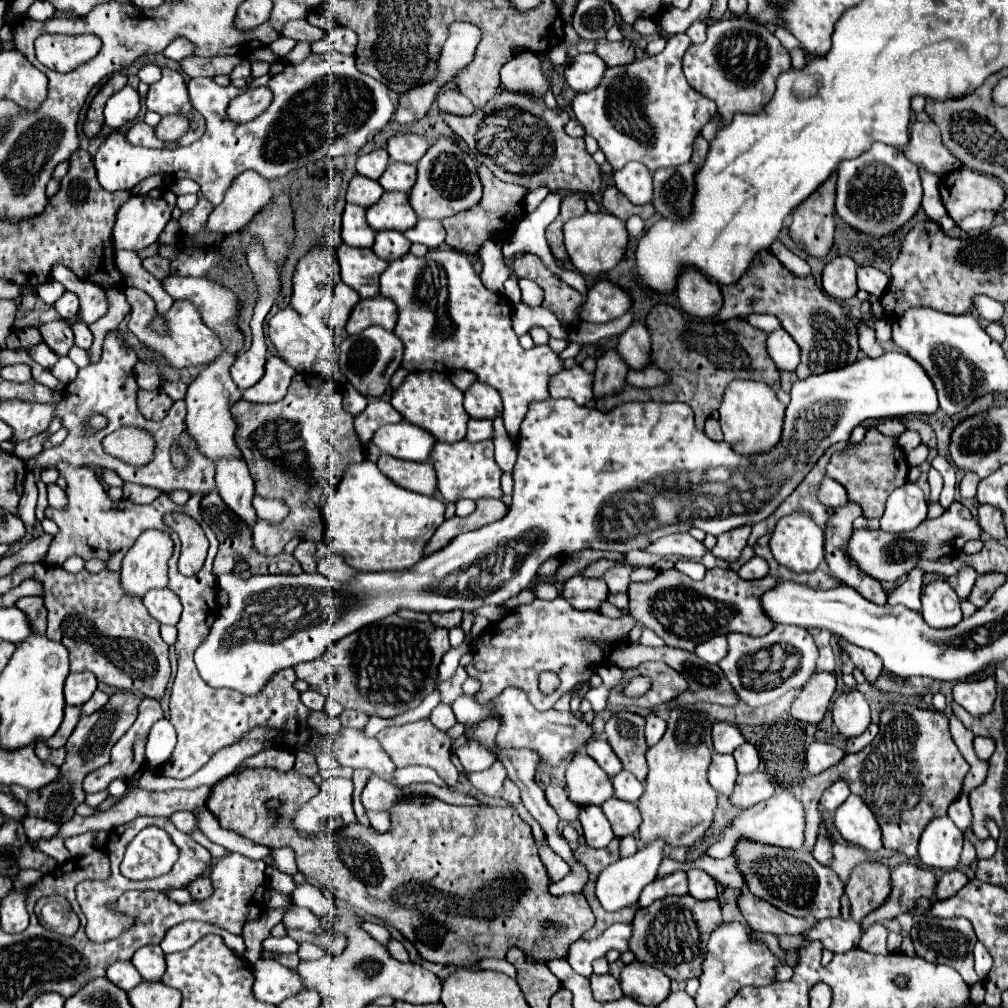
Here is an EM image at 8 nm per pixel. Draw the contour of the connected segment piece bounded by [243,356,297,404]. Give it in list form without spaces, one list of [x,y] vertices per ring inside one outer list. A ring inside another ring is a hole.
[[[271,356],[265,366],[263,380],[257,382],[255,386],[243,390],[243,398],[253,402],[253,404],[273,404],[279,402],[289,388],[291,378],[297,372],[287,366],[283,360],[277,360],[277,356]]]

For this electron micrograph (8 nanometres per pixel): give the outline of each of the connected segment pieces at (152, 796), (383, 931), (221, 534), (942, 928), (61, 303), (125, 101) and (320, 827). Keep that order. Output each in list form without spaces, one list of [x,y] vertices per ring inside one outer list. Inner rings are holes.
[[[201,786],[201,788],[195,788],[195,790],[167,790],[167,792],[149,792],[149,790],[143,790],[143,788],[129,788],[127,794],[125,794],[115,806],[111,806],[109,810],[97,812],[97,814],[89,816],[89,818],[83,818],[83,816],[77,816],[77,814],[75,814],[71,820],[67,820],[65,824],[61,824],[61,830],[59,830],[59,834],[57,834],[53,840],[41,840],[41,842],[37,842],[35,846],[37,846],[41,852],[45,852],[45,854],[49,854],[51,858],[55,858],[57,864],[63,864],[65,860],[71,858],[71,854],[69,854],[67,848],[63,846],[65,838],[69,838],[69,836],[85,834],[85,832],[101,832],[101,830],[111,832],[113,828],[117,828],[117,826],[121,826],[121,824],[127,824],[127,822],[135,820],[137,816],[163,816],[163,818],[169,818],[173,812],[179,812],[179,810],[193,810],[193,808],[205,804],[209,792],[211,792],[209,786]]]
[[[363,920],[361,928],[365,928],[365,932],[369,932],[377,942],[383,942],[383,938],[391,936],[389,930],[383,924],[375,924],[375,922],[369,922],[369,920]]]
[[[213,490],[203,502],[201,502],[201,512],[203,512],[203,518],[205,522],[211,526],[211,530],[215,532],[217,540],[221,542],[219,544],[219,552],[215,556],[215,562],[213,562],[213,574],[219,576],[219,574],[227,574],[233,570],[233,566],[237,562],[247,562],[249,566],[249,572],[251,574],[277,574],[277,560],[279,558],[267,558],[267,556],[261,556],[257,554],[257,550],[253,548],[253,536],[251,536],[251,528],[241,520],[237,518],[237,514],[233,514],[233,510],[221,500],[219,492]],[[239,524],[239,526],[237,526]],[[239,528],[239,530],[237,530]]]
[[[917,916],[917,922],[915,922],[915,952],[929,962],[947,964],[947,966],[955,968],[969,986],[981,982],[981,978],[977,976],[975,968],[973,968],[973,946],[975,946],[975,942],[977,942],[977,938],[975,938],[973,926],[965,918],[945,920],[945,918],[935,918],[935,916]]]
[[[65,292],[65,294],[55,302],[55,310],[57,310],[57,314],[59,314],[63,320],[77,316],[77,310],[79,310],[77,294],[73,294],[73,292]]]
[[[125,86],[119,90],[105,106],[105,124],[111,126],[113,130],[125,126],[127,122],[135,120],[141,108],[141,98],[139,92],[131,86]]]
[[[325,780],[319,794],[303,804],[293,816],[293,826],[297,828],[299,836],[313,838],[317,834],[335,834],[337,830],[357,822],[351,806],[351,794],[351,780]]]

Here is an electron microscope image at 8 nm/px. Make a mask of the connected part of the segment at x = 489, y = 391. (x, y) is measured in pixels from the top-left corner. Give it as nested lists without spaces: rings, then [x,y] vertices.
[[[475,382],[465,392],[465,412],[477,420],[481,420],[481,418],[493,420],[493,418],[501,416],[503,406],[501,406],[499,392],[487,384]]]

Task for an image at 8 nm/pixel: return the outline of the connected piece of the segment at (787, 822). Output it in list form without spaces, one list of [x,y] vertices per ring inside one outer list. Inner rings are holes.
[[[777,790],[777,794],[773,798],[769,798],[767,802],[755,804],[747,810],[741,812],[739,818],[733,820],[733,830],[729,830],[723,838],[723,842],[717,842],[713,846],[707,848],[707,856],[711,858],[727,858],[733,854],[737,840],[747,838],[747,840],[755,840],[755,842],[763,842],[763,844],[775,844],[781,848],[791,848],[791,850],[801,850],[803,848],[803,834],[805,834],[805,810],[803,804],[787,790]]]

